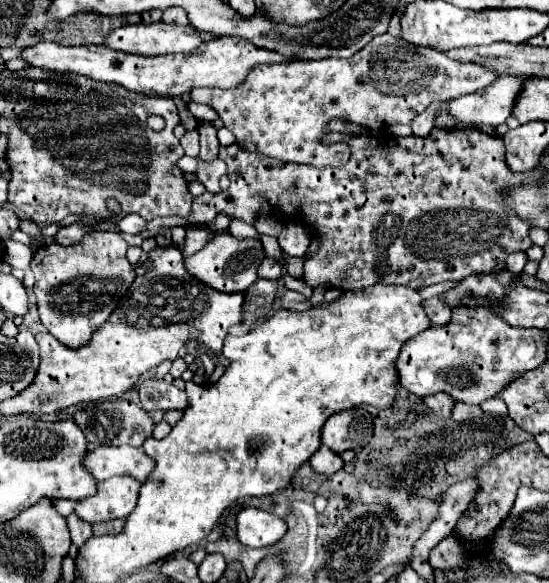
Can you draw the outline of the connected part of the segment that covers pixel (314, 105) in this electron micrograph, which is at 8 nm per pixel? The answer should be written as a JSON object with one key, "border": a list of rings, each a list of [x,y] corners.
{"border":[[[384,33],[374,37],[350,59],[260,65],[234,89],[194,89],[190,95],[192,101],[210,105],[244,149],[290,163],[340,167],[350,159],[348,145],[322,143],[332,119],[352,121],[368,129],[382,129],[396,123],[408,125],[430,103],[480,91],[498,77],[498,73],[474,61],[452,61],[436,49],[418,47]]]}

